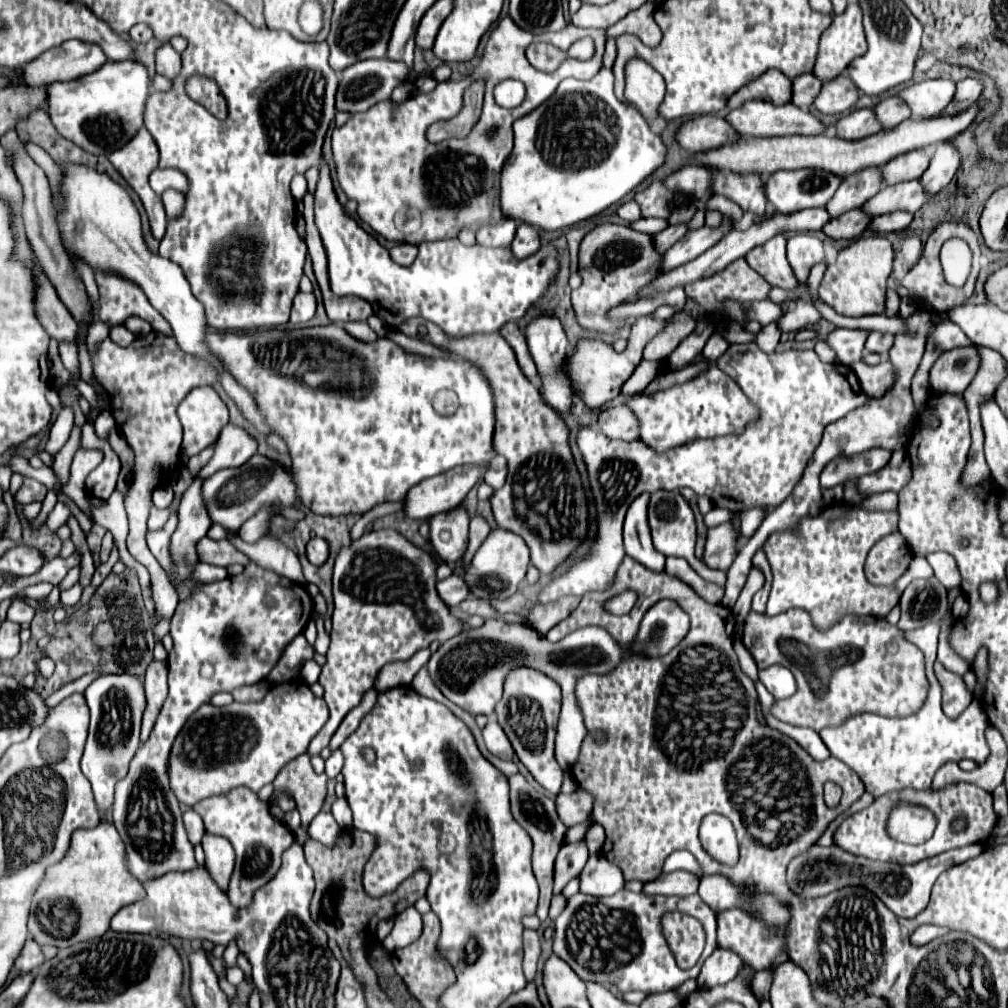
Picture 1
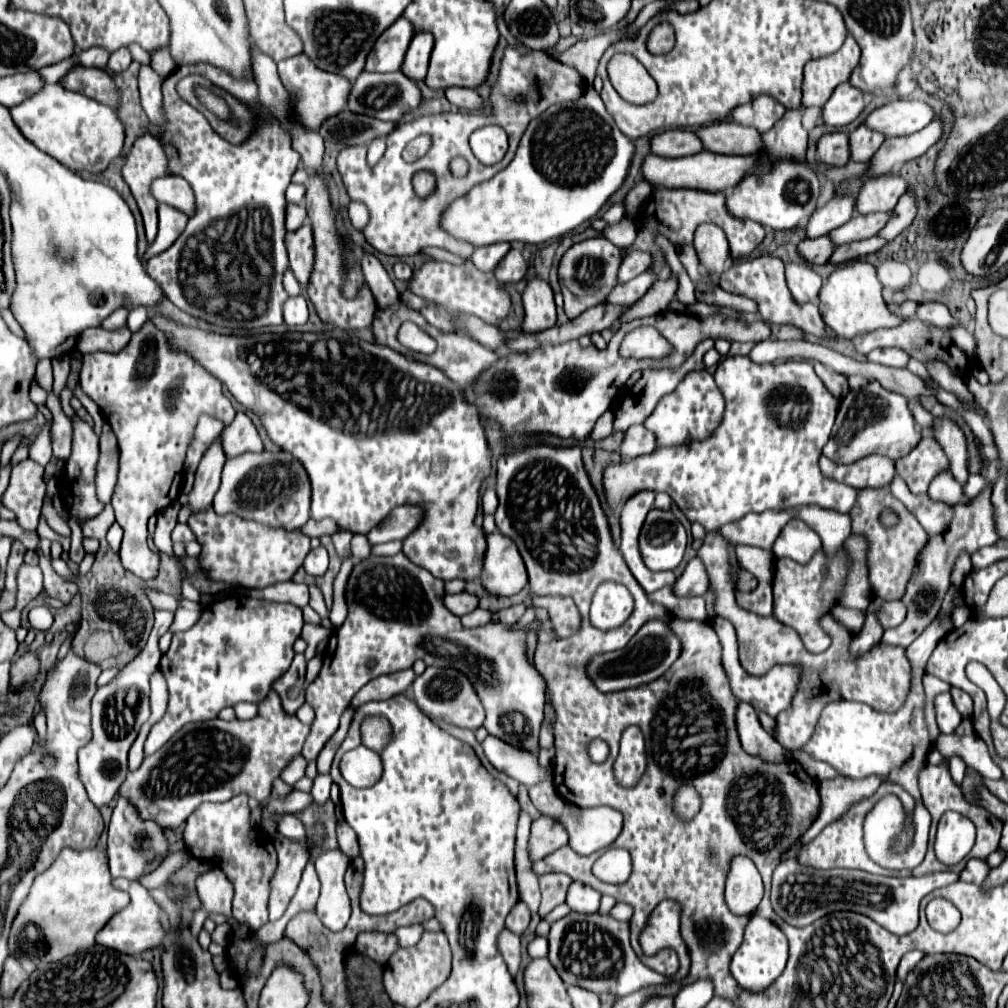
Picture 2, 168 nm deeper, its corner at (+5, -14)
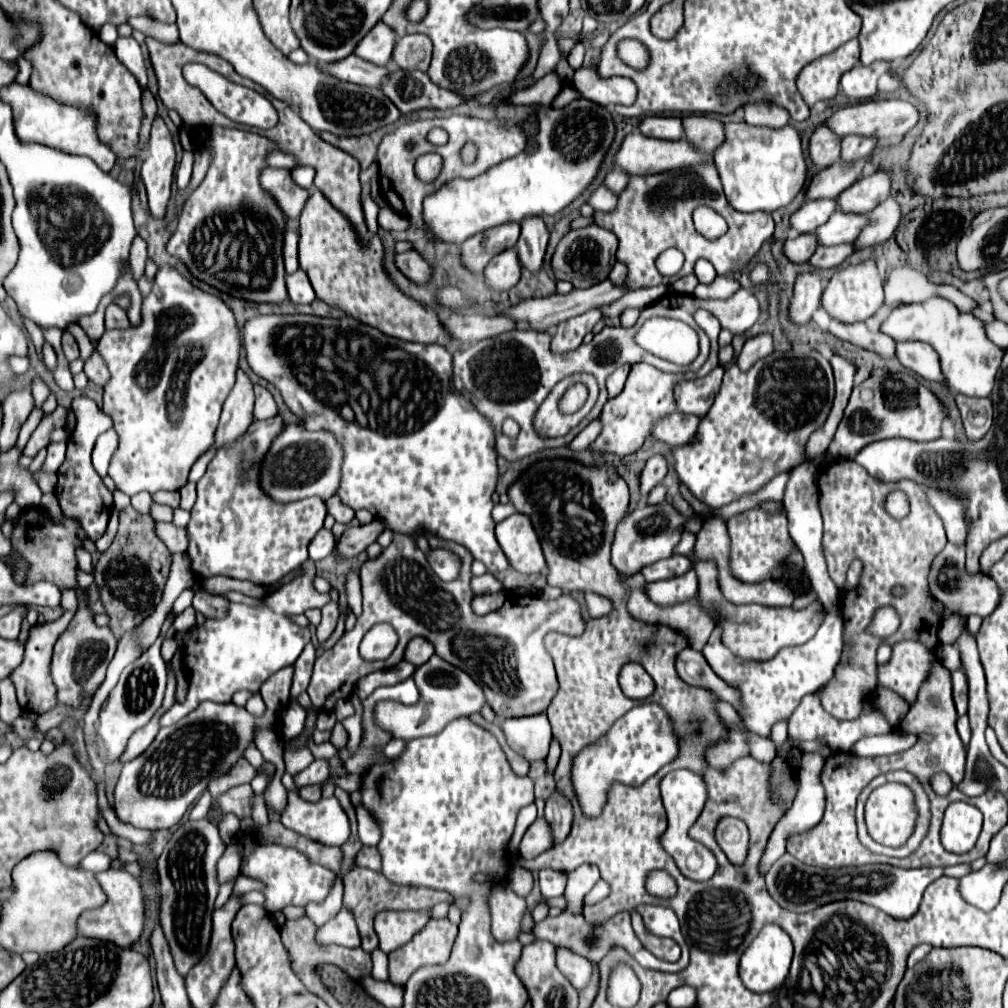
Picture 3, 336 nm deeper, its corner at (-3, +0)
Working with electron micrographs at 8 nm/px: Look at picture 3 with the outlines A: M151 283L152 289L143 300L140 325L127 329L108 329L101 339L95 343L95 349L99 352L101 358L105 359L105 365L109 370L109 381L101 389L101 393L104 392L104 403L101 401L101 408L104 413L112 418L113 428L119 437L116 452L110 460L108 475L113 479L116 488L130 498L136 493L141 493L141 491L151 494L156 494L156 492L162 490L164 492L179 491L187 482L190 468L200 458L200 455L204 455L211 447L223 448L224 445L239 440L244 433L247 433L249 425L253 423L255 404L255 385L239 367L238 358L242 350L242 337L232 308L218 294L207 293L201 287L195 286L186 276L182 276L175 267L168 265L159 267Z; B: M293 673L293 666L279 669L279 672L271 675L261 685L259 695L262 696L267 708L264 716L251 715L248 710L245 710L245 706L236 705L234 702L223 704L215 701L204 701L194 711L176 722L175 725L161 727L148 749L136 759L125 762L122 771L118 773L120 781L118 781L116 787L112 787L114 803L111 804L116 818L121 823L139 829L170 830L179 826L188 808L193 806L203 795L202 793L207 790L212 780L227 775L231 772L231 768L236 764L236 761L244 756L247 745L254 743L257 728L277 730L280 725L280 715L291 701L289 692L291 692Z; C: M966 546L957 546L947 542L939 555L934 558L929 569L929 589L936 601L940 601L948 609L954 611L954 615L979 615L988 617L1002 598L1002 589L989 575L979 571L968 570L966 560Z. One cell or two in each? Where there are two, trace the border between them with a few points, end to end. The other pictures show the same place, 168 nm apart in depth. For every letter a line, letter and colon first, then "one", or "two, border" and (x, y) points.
A: two, border (238, 365), (234, 383), (223, 402), (216, 426), (214, 434), (215, 446)
B: one
C: one

